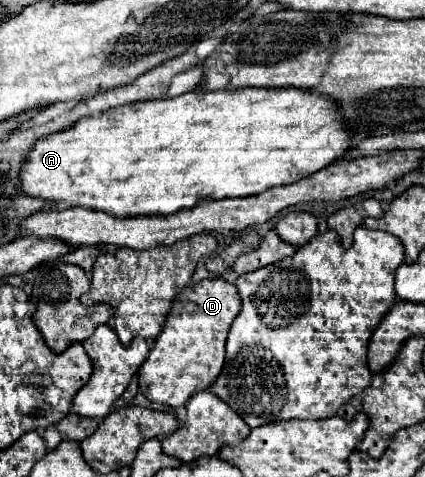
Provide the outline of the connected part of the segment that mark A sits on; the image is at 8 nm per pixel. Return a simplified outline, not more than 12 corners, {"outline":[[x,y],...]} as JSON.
{"outline":[[332,99],[136,101],[42,137],[18,191],[112,217],[290,185]]}

